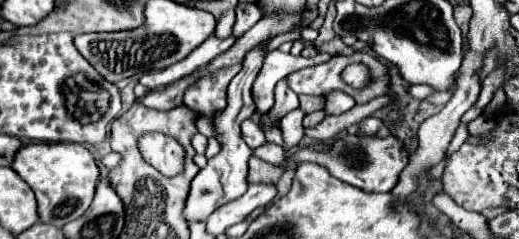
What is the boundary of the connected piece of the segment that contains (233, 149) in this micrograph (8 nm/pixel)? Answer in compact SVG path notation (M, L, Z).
M258 45L256 49L252 49L242 63L242 71L230 81L228 85L228 107L226 111L222 111L218 117L214 117L214 131L216 131L216 139L220 143L220 153L208 159L208 165L204 169L200 169L200 173L194 177L192 181L192 189L186 201L186 209L184 209L184 217L188 219L188 223L192 221L206 221L208 215L212 211L216 211L222 203L228 203L232 199L238 199L240 195L246 193L248 189L248 159L252 155L252 149L246 145L246 141L242 139L240 133L240 125L244 119L252 117L256 111L250 87L262 67L264 61L264 45Z

